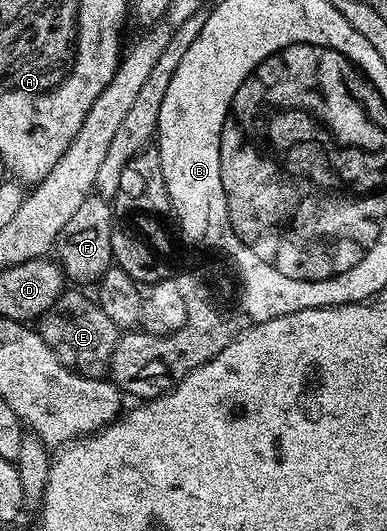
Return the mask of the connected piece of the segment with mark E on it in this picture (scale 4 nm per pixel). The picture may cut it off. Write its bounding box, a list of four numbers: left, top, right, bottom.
[38,289,122,379]

